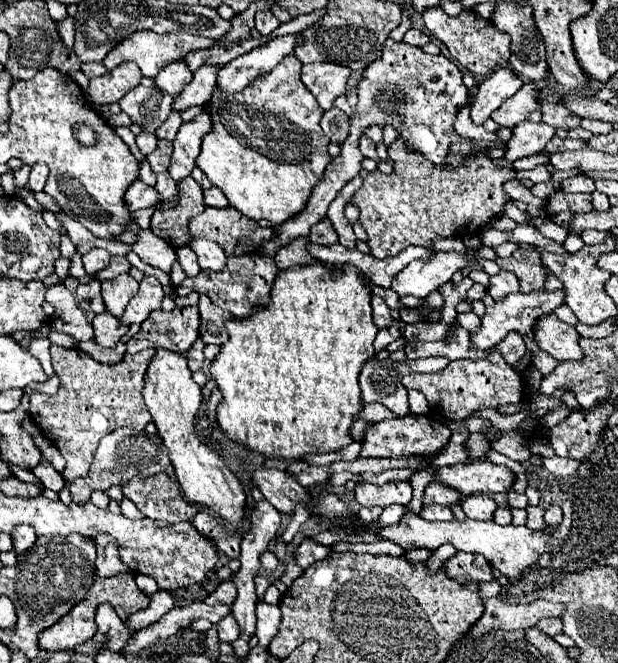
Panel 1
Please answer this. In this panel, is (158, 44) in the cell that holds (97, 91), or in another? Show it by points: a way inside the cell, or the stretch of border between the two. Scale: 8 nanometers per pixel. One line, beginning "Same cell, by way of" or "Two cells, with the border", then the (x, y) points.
Two cells, with the border (107, 71), (113, 71), (122, 63), (132, 62), (140, 67), (143, 76)

